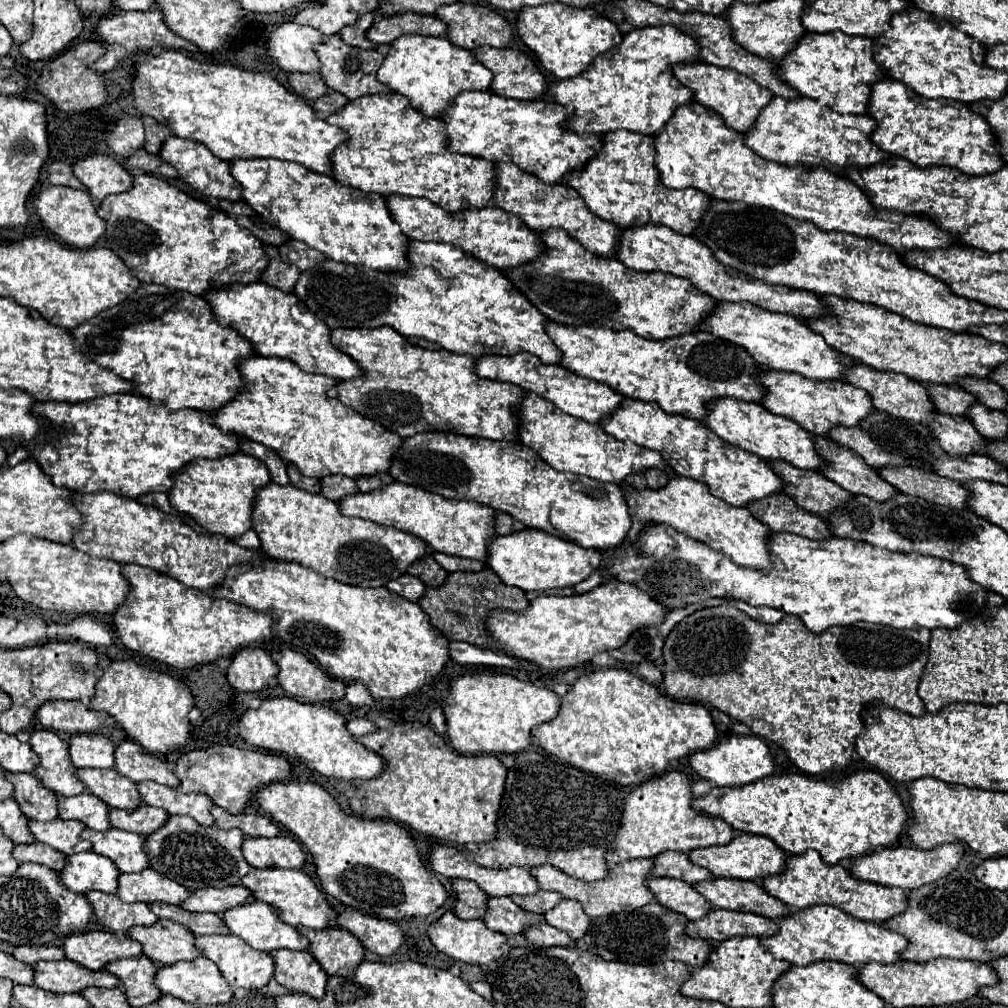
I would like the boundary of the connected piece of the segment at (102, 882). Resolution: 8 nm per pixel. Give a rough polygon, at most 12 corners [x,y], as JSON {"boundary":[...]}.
{"boundary":[[94,851],[64,857],[58,873],[74,893],[116,893],[120,871]]}

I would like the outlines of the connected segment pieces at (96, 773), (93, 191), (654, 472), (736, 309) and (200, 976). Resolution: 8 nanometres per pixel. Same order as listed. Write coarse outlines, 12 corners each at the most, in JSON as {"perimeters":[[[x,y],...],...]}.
{"perimeters":[[[76,769],[108,807],[142,805],[136,783],[116,769]],[[108,155],[72,165],[92,203],[132,187],[132,173]],[[648,469],[648,487],[658,489],[668,483],[664,469]],[[718,303],[698,331],[768,369],[840,379],[854,359],[798,317]],[[204,957],[160,967],[162,993],[194,1003],[230,1001],[232,989]]]}

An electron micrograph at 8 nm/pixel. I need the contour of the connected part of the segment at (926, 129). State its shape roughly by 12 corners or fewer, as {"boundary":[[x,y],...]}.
{"boundary":[[872,85],[872,143],[920,169],[1004,165],[966,103]]}

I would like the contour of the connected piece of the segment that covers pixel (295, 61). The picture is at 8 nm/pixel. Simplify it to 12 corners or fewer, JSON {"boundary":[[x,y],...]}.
{"boundary":[[284,23],[266,41],[268,57],[288,73],[314,73],[320,31]]}

